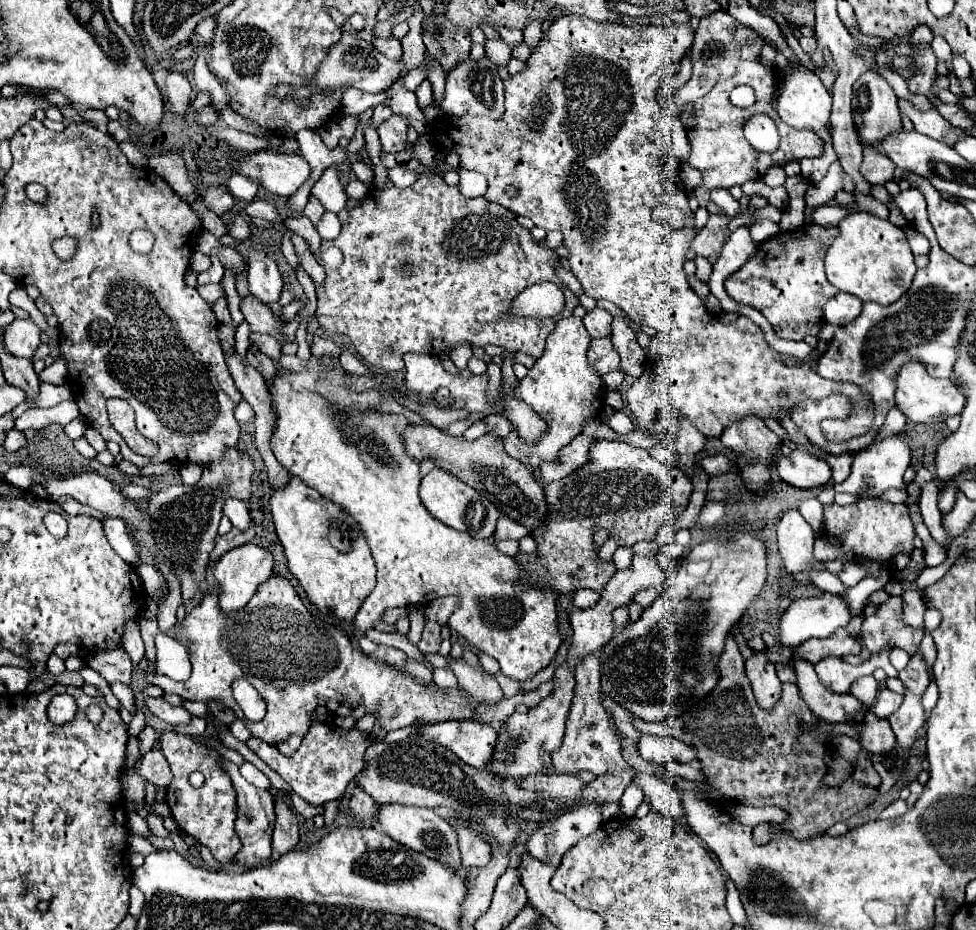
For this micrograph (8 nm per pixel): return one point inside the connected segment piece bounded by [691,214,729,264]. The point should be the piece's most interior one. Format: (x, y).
(709, 240)

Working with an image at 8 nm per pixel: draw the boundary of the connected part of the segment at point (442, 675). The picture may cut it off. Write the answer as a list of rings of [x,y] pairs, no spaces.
[[[435,668],[433,670],[433,682],[437,682],[441,688],[457,688],[457,678],[449,672],[449,670],[443,670],[443,668]]]

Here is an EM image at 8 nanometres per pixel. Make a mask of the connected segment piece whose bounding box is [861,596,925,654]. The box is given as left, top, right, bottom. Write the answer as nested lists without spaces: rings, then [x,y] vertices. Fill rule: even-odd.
[[[899,596],[889,598],[875,610],[875,614],[863,618],[861,638],[863,638],[865,648],[871,654],[877,654],[885,646],[885,642],[893,642],[893,646],[903,648],[909,654],[917,652],[925,630],[923,628],[911,630],[911,628],[903,626],[901,608],[903,608],[903,602]]]

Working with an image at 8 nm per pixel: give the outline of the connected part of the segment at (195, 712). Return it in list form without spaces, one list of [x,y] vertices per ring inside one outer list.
[[[186,701],[183,704],[183,707],[191,716],[205,716],[205,714],[209,714],[209,708],[207,708],[207,704],[205,702],[199,702],[199,701]]]

